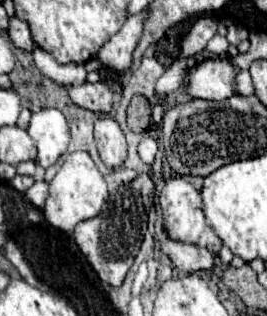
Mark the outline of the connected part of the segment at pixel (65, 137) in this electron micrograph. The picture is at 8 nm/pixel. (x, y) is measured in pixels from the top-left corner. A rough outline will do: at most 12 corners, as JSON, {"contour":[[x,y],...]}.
{"contour":[[59,109],[33,113],[29,135],[39,167],[51,167],[71,141]]}

